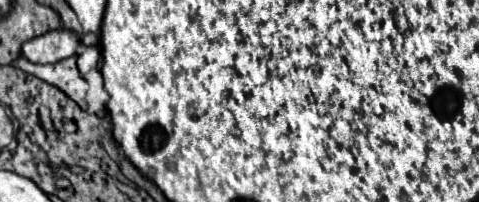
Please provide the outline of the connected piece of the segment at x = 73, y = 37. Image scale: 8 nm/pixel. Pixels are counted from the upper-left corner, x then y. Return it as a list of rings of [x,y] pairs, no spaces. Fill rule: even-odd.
[[[59,28],[31,38],[21,46],[21,54],[33,64],[55,64],[77,52],[79,38],[75,32]]]

